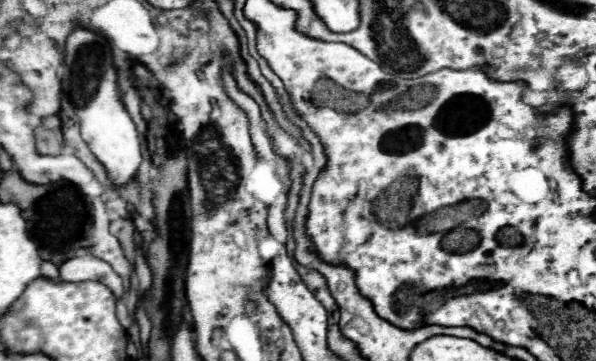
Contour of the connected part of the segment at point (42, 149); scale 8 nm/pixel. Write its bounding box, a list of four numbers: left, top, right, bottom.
[36,126,62,154]

